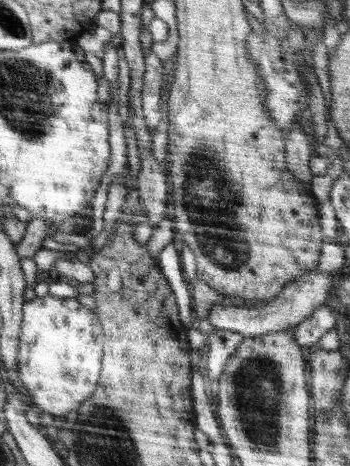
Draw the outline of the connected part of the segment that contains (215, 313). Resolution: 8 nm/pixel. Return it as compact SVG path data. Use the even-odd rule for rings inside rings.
M312 270L310 274L303 275L284 287L284 291L281 291L276 299L268 300L266 304L258 303L252 309L234 301L228 301L227 306L225 302L218 301L208 311L208 324L214 330L236 331L246 338L266 335L270 332L288 329L288 327L294 329L308 318L311 312L324 304L327 293L333 286L332 279L334 275L331 272Z

